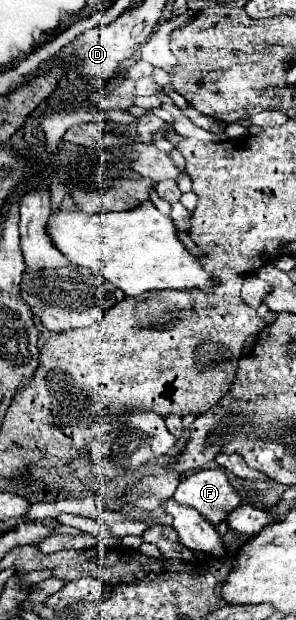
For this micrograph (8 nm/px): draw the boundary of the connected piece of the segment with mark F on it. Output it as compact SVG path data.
M220 468L200 470L184 478L174 492L174 500L182 506L194 508L212 526L224 522L228 512L242 504Z

